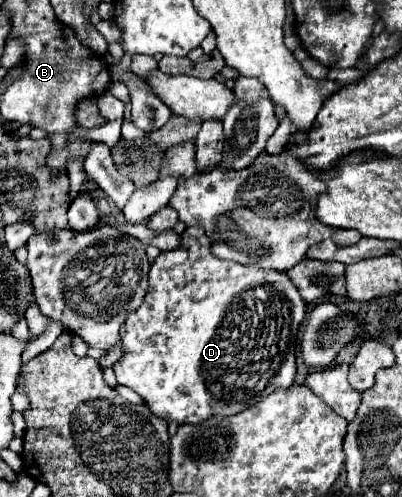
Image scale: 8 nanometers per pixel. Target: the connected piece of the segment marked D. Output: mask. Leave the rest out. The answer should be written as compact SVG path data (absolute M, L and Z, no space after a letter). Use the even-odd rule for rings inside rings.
M197 226L197 228L187 228L183 234L183 246L179 246L179 250L169 250L169 252L161 252L157 256L157 260L153 262L151 270L149 270L149 290L145 294L145 300L141 304L141 308L137 308L135 312L129 314L125 326L125 338L121 340L123 344L123 358L119 358L119 362L113 366L117 382L135 390L145 406L151 410L151 414L155 414L157 418L161 418L165 424L175 422L175 424L199 424L205 422L209 416L221 416L221 418L229 418L235 416L243 410L247 410L249 406L253 406L255 402L259 402L263 396L271 394L277 388L289 388L293 384L295 378L295 338L297 338L297 328L305 318L305 310L307 304L303 302L303 298L299 296L297 288L293 286L293 282L277 270L261 270L257 266L243 266L231 260L221 260L215 258L209 250L209 238L205 236L205 232Z

